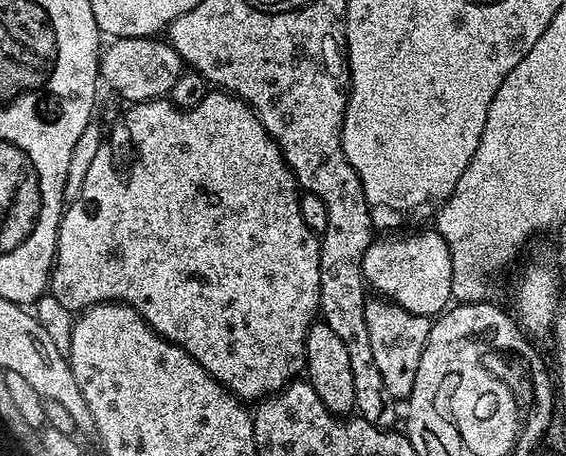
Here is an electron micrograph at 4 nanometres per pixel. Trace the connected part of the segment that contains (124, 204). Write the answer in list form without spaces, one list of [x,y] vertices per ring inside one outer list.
[[[220,89],[210,90],[194,108],[179,108],[171,103],[168,98],[163,98],[149,99],[146,103],[134,103],[128,109],[130,111],[125,115],[125,131],[129,134],[129,139],[133,142],[134,149],[137,150],[137,160],[134,161],[133,168],[126,175],[120,175],[117,172],[116,165],[113,164],[113,155],[108,151],[108,146],[102,145],[98,153],[95,154],[92,164],[88,168],[87,177],[83,180],[81,195],[66,206],[61,216],[61,224],[57,230],[57,258],[53,265],[53,274],[49,276],[48,290],[58,299],[60,304],[64,305],[72,313],[85,311],[96,303],[126,303],[128,307],[134,307],[145,318],[147,325],[156,335],[162,335],[167,341],[179,345],[187,353],[191,353],[191,357],[195,357],[195,361],[199,361],[199,365],[203,365],[203,369],[207,369],[207,373],[211,373],[211,377],[215,377],[215,381],[219,381],[232,395],[236,395],[238,399],[242,401],[250,401],[249,399],[260,401],[268,396],[276,395],[278,391],[283,390],[289,383],[294,382],[304,372],[307,333],[309,332],[309,326],[318,318],[321,306],[321,302],[319,301],[321,241],[319,236],[311,233],[311,229],[307,229],[307,221],[303,221],[303,213],[299,213],[299,188],[297,180],[293,178],[292,169],[287,165],[287,161],[283,157],[279,145],[269,136],[267,129],[259,121],[259,117],[245,102],[238,99],[236,95],[230,95],[228,91]]]

